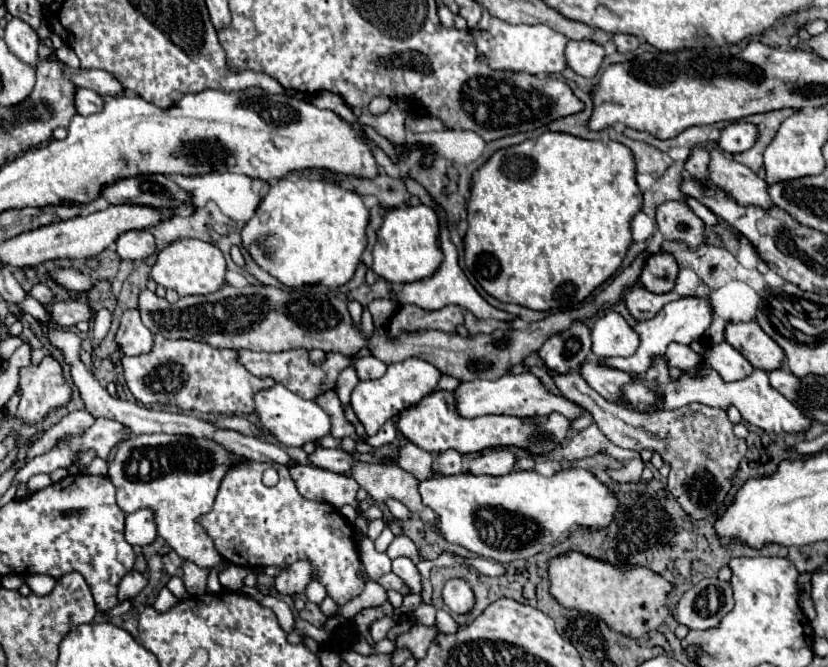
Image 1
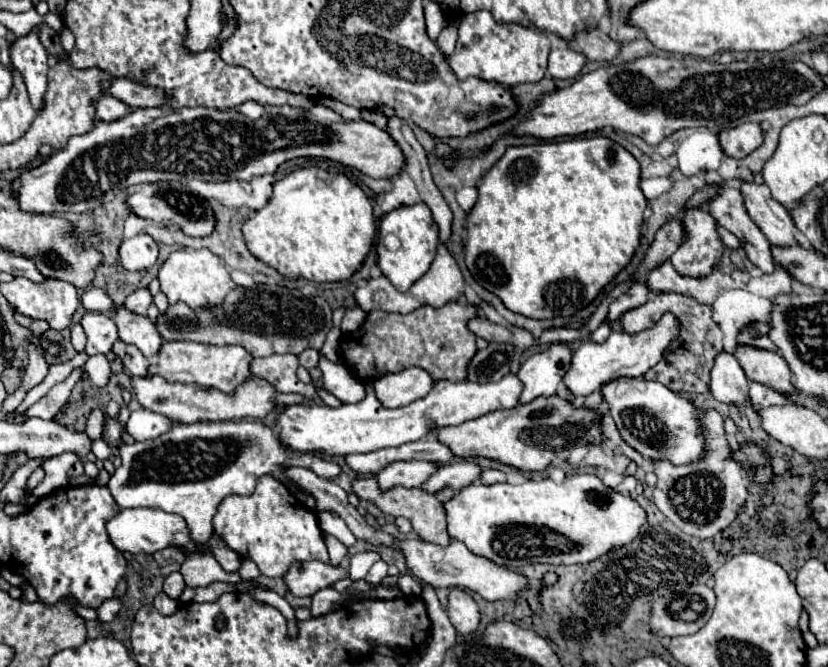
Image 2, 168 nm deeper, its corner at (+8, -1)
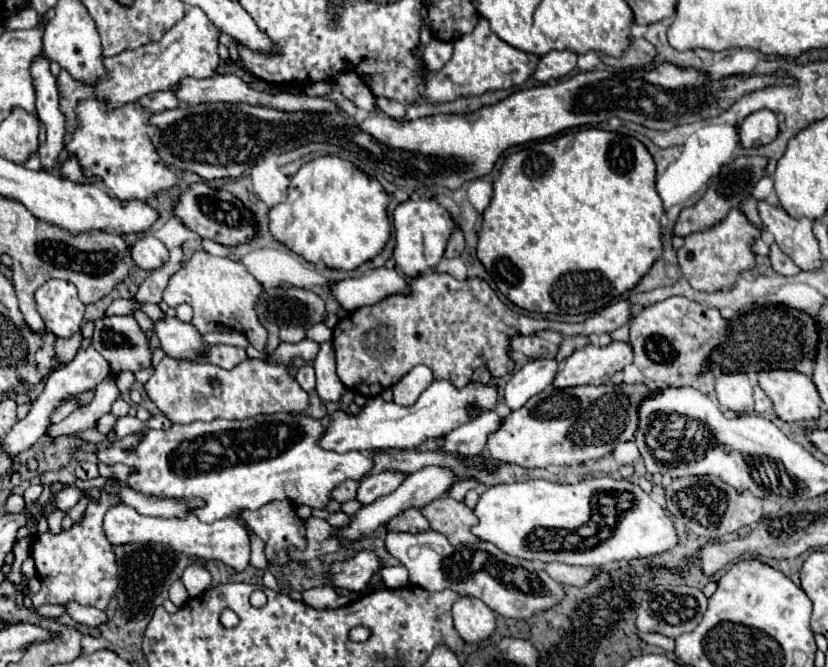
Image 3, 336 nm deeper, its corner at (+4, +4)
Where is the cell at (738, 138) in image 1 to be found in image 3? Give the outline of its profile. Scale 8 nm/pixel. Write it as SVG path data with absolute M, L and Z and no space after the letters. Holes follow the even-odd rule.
M758 110L754 114L750 114L740 126L738 126L738 134L740 134L740 144L744 148L758 148L758 146L766 146L770 144L780 130L780 122L778 116L770 110Z

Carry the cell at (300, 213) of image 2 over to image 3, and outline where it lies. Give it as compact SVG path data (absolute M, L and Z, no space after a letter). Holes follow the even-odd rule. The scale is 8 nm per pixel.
M322 156L304 164L292 178L288 188L288 198L278 206L270 208L270 232L276 240L286 244L292 252L300 254L304 260L318 264L324 262L330 268L354 270L360 264L378 256L386 242L390 240L390 222L388 222L388 202L390 194L374 178L364 174L352 162L338 156Z

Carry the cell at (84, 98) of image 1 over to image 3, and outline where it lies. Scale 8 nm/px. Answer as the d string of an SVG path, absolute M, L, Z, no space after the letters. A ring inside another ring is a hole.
M172 92L148 94L146 98L140 98L138 102L142 102L142 106L150 106L150 110L154 110L154 112L164 112L164 110L172 110L172 108L180 106L178 98Z

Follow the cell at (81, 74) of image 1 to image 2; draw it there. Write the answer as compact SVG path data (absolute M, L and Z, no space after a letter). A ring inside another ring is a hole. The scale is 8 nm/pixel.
M112 79L104 93L120 99L130 107L158 107L166 103L166 97L158 89L134 83L130 79Z

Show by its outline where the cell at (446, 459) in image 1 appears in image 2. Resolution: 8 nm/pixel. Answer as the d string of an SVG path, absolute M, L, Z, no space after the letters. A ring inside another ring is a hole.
M398 461L382 469L376 477L382 489L390 489L392 485L404 487L420 487L424 485L434 473L438 465L432 461Z

